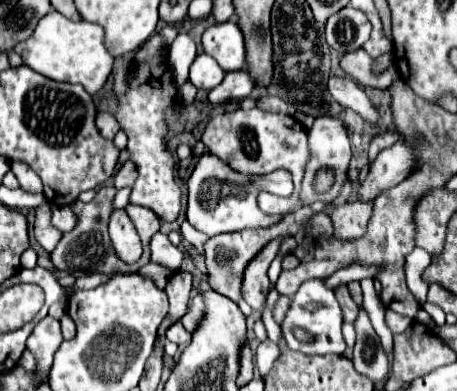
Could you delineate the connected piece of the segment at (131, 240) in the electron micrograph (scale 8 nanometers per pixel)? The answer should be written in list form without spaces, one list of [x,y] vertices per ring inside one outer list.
[[[113,211],[111,223],[109,223],[109,235],[113,241],[113,247],[125,263],[135,263],[141,257],[141,241],[137,237],[137,231],[127,217],[125,211]]]

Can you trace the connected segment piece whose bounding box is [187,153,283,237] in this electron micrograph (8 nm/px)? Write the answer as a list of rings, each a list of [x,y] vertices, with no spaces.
[[[203,153],[187,181],[189,201],[187,201],[187,221],[207,233],[209,237],[255,229],[255,227],[271,227],[283,219],[283,215],[265,215],[257,205],[257,175],[245,177],[243,173],[235,173],[227,163],[223,163],[213,153]]]

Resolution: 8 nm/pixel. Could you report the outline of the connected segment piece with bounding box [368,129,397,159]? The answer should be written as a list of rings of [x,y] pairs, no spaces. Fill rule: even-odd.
[[[383,131],[383,133],[379,133],[379,135],[375,135],[373,137],[373,141],[371,141],[371,145],[369,145],[368,158],[375,159],[375,155],[382,151],[385,148],[391,147],[393,143],[395,143],[395,133],[393,131]]]

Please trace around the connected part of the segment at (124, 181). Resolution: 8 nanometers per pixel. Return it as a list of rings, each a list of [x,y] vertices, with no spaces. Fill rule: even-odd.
[[[125,161],[123,167],[115,175],[115,187],[117,189],[121,189],[121,187],[133,187],[135,179],[137,179],[137,169],[135,169],[133,161]]]

